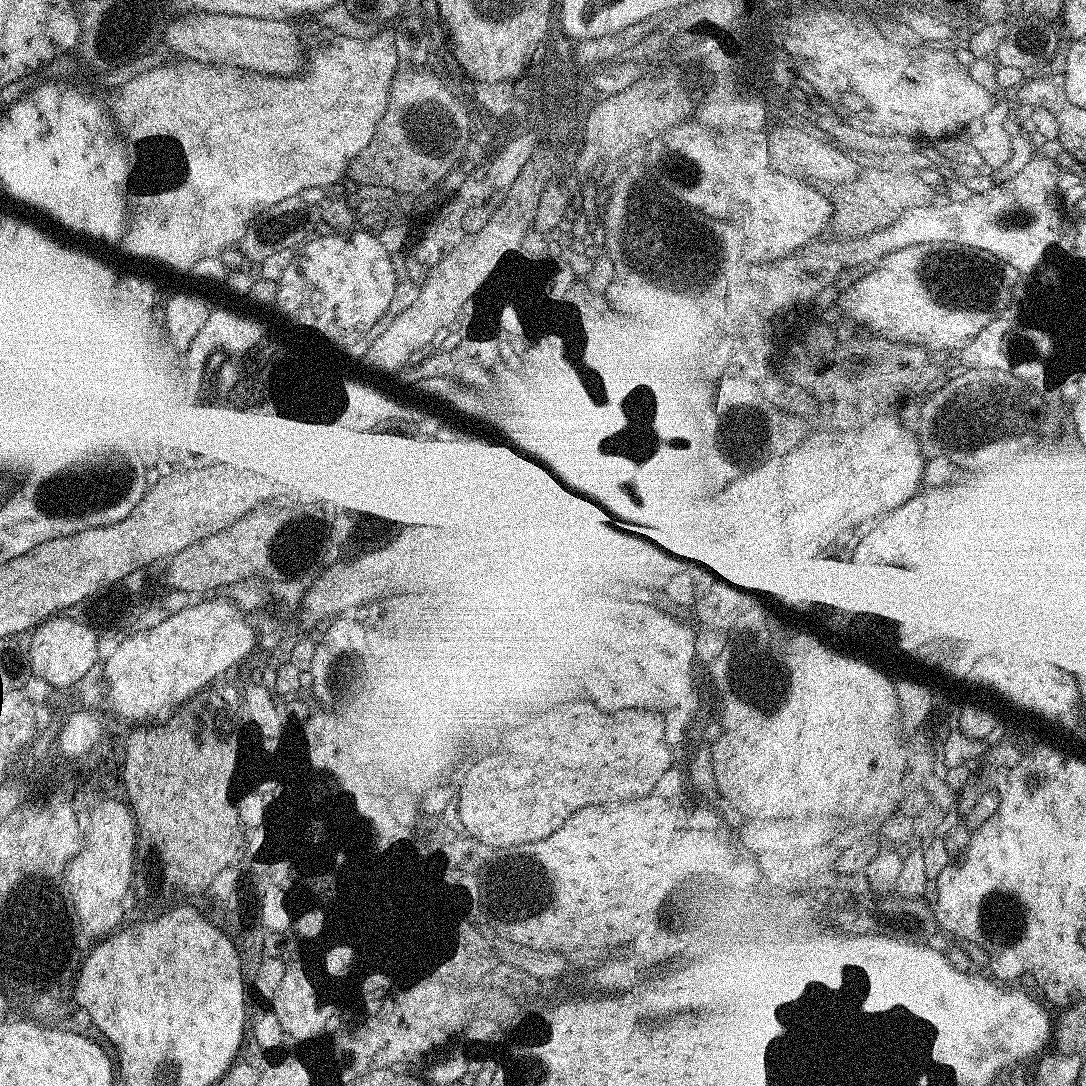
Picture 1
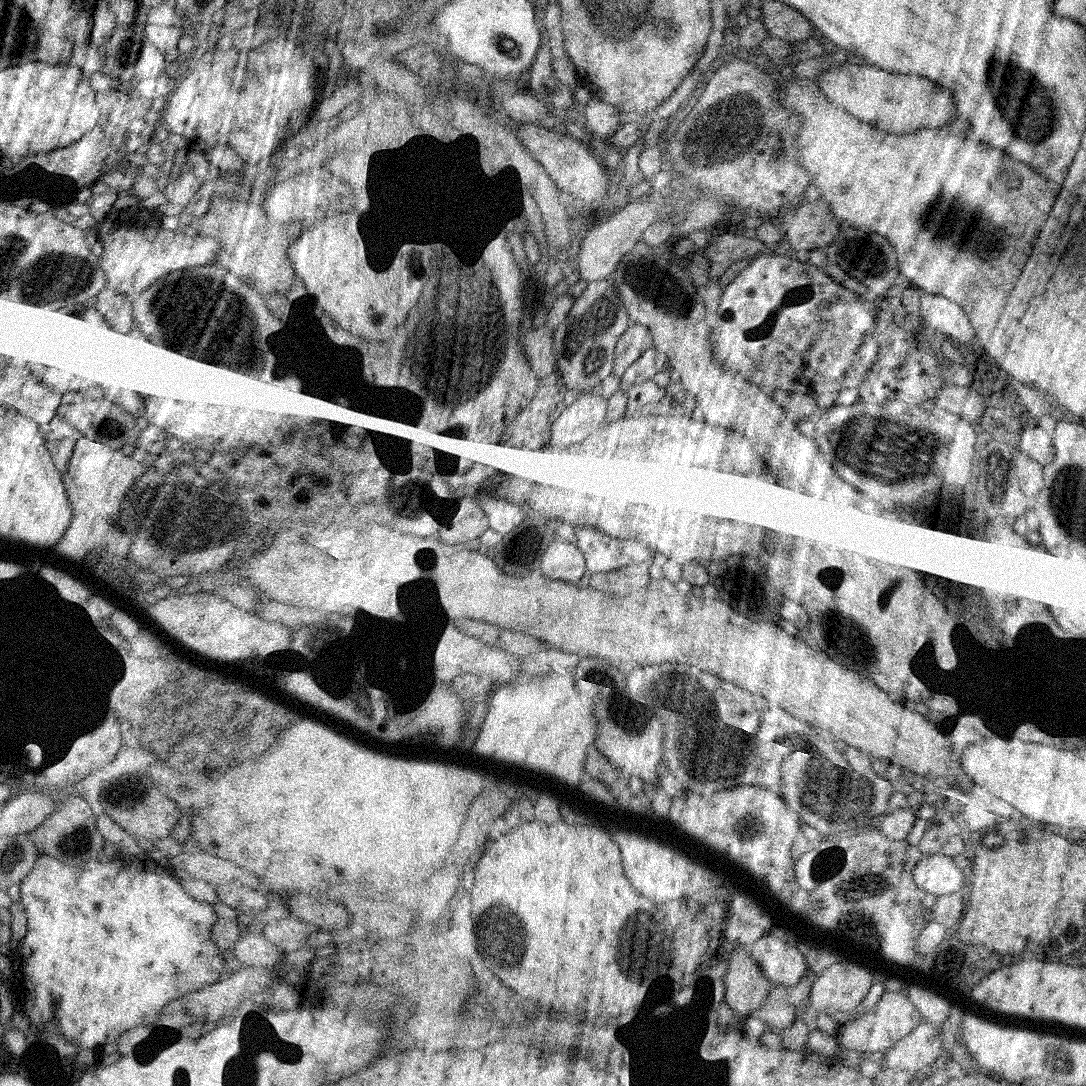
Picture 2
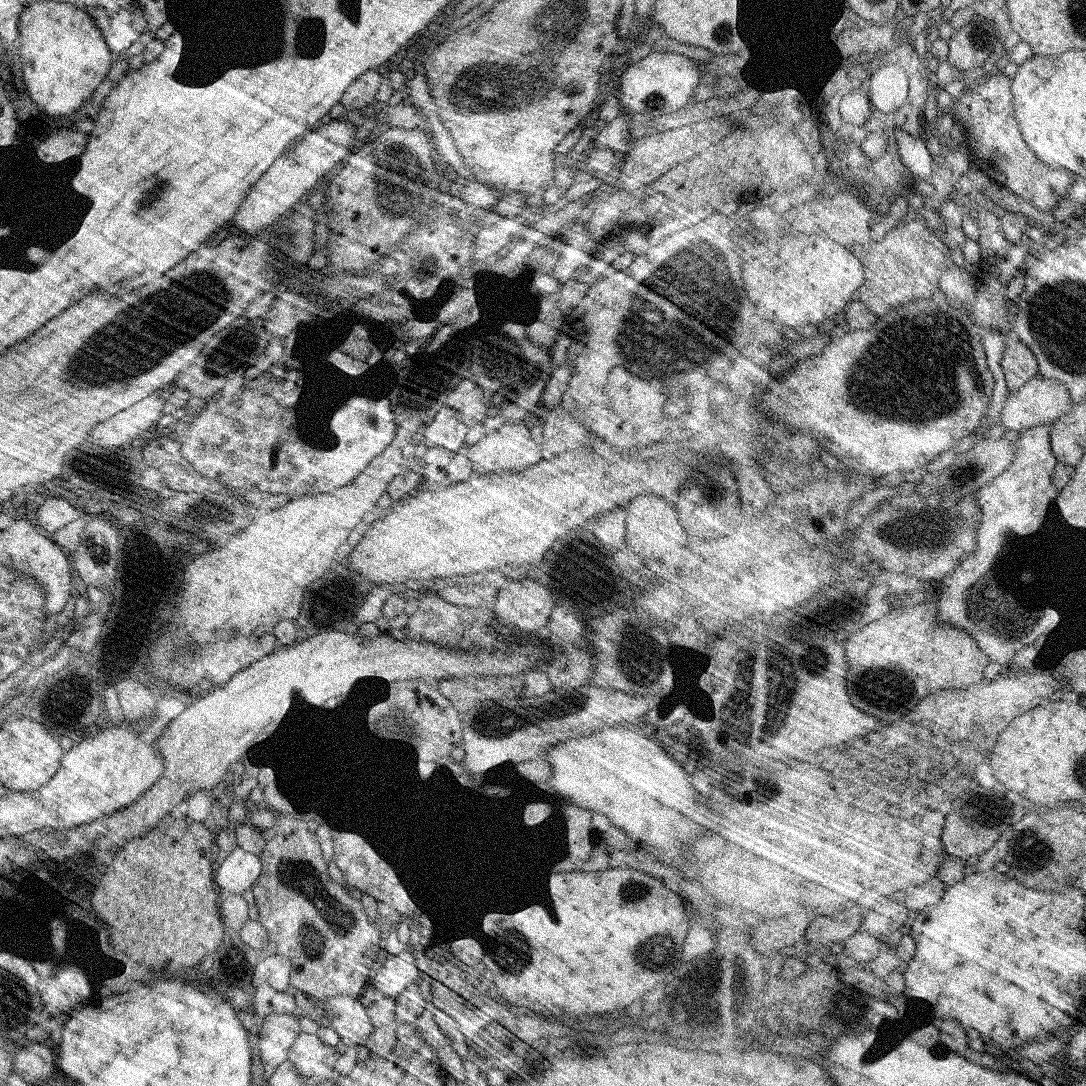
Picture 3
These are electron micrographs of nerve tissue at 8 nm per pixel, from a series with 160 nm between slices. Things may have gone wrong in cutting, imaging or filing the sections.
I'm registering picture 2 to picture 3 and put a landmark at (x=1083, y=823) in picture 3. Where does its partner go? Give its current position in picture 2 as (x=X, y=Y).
(x=16, y=814)

